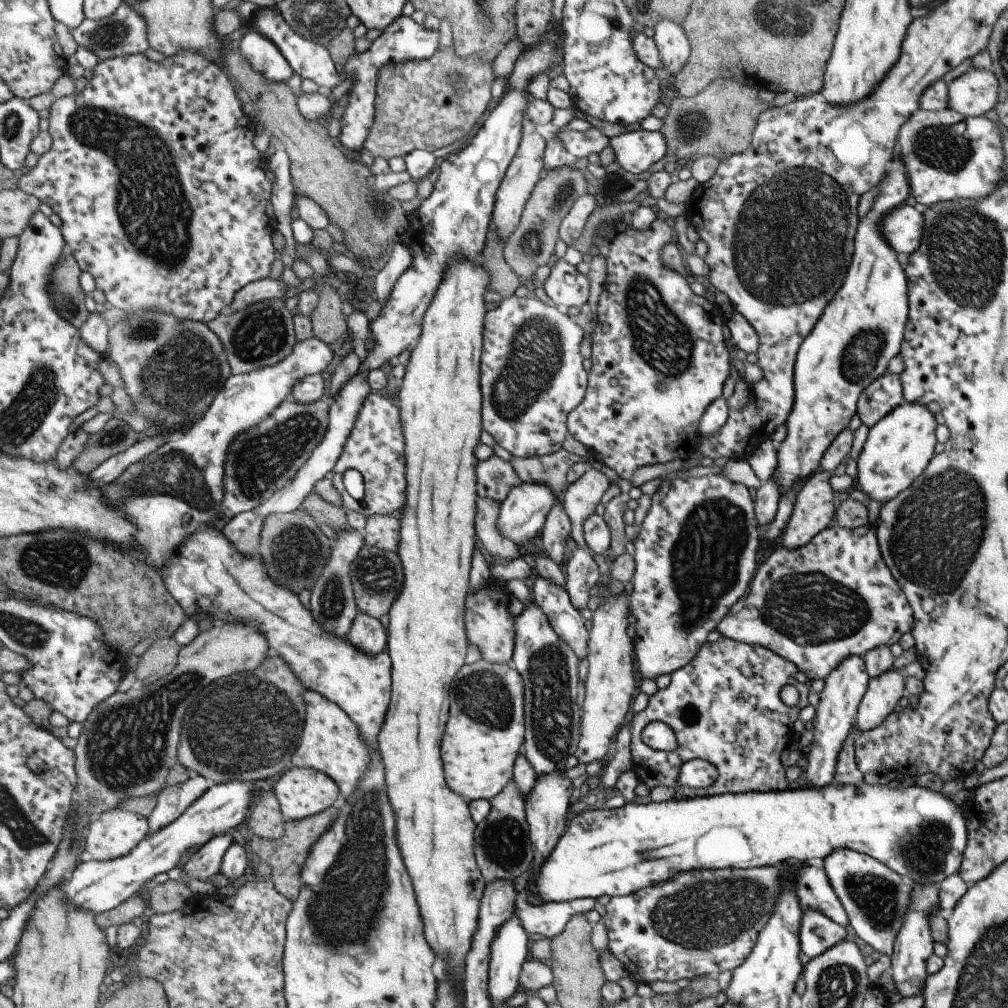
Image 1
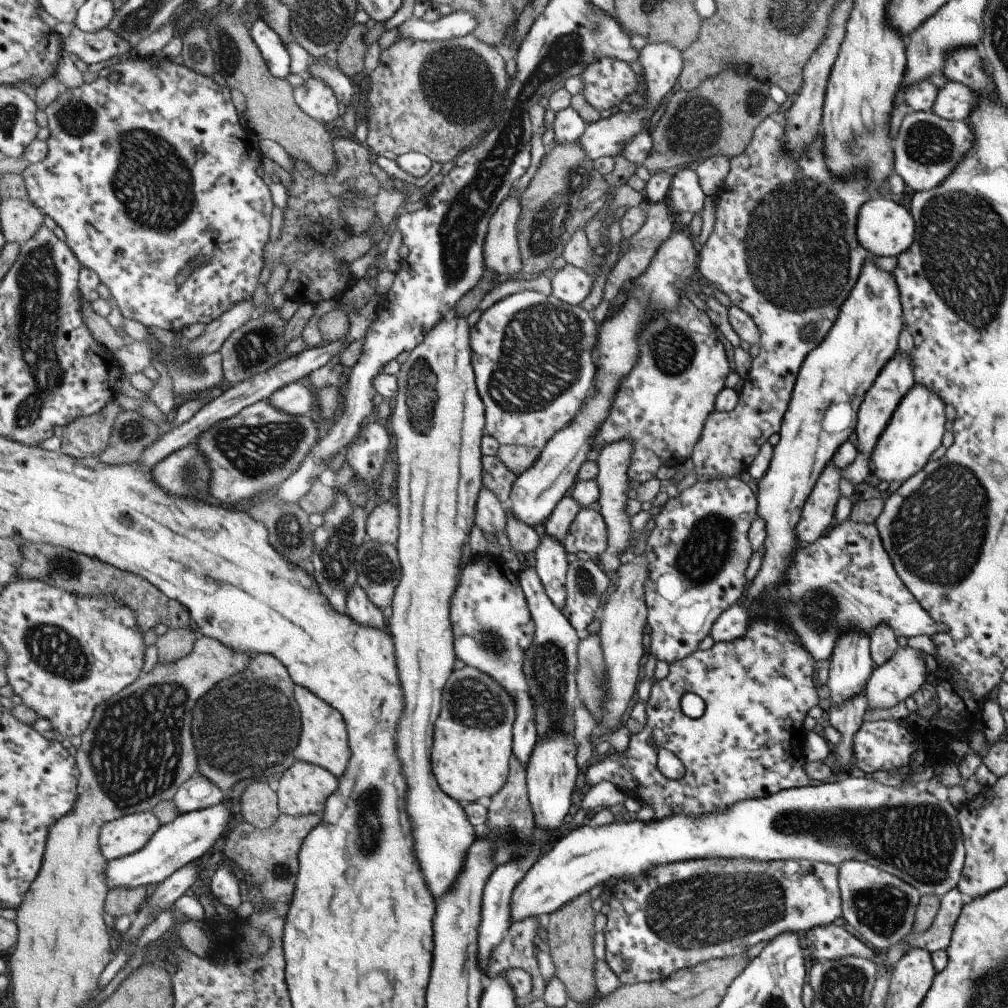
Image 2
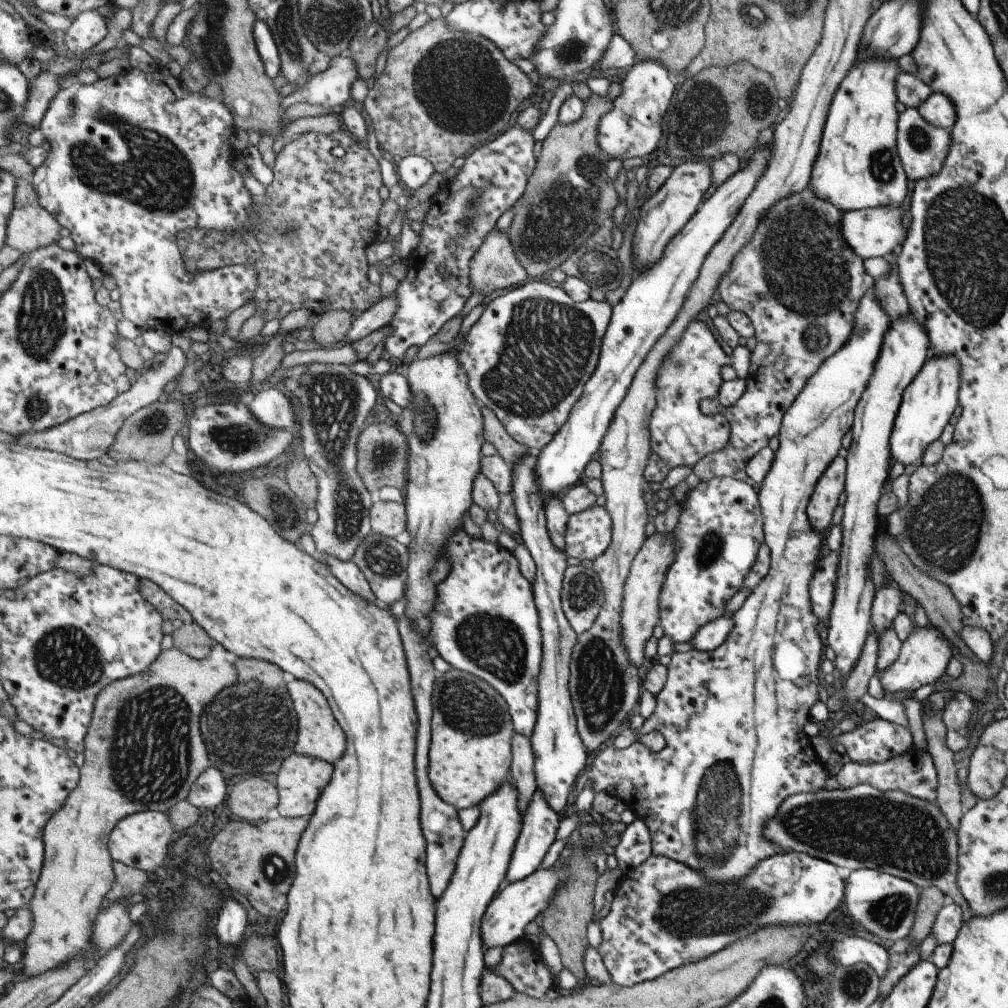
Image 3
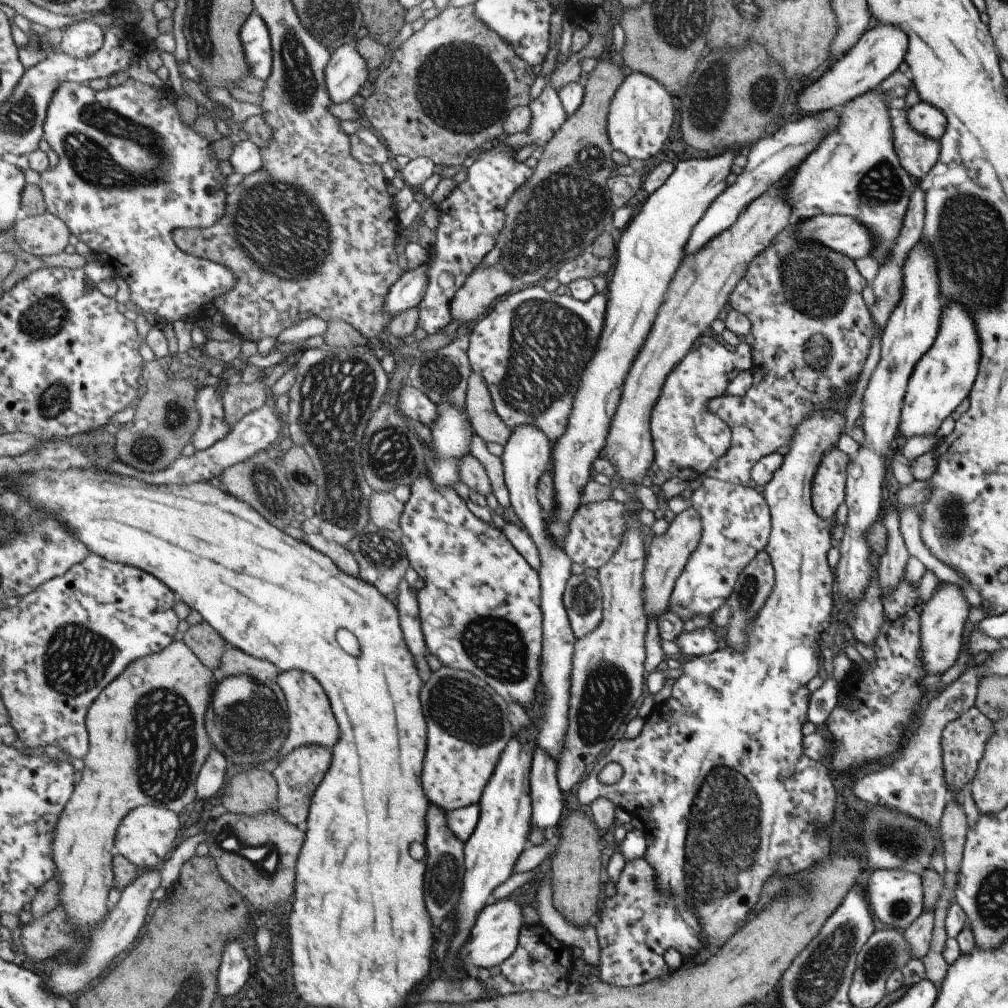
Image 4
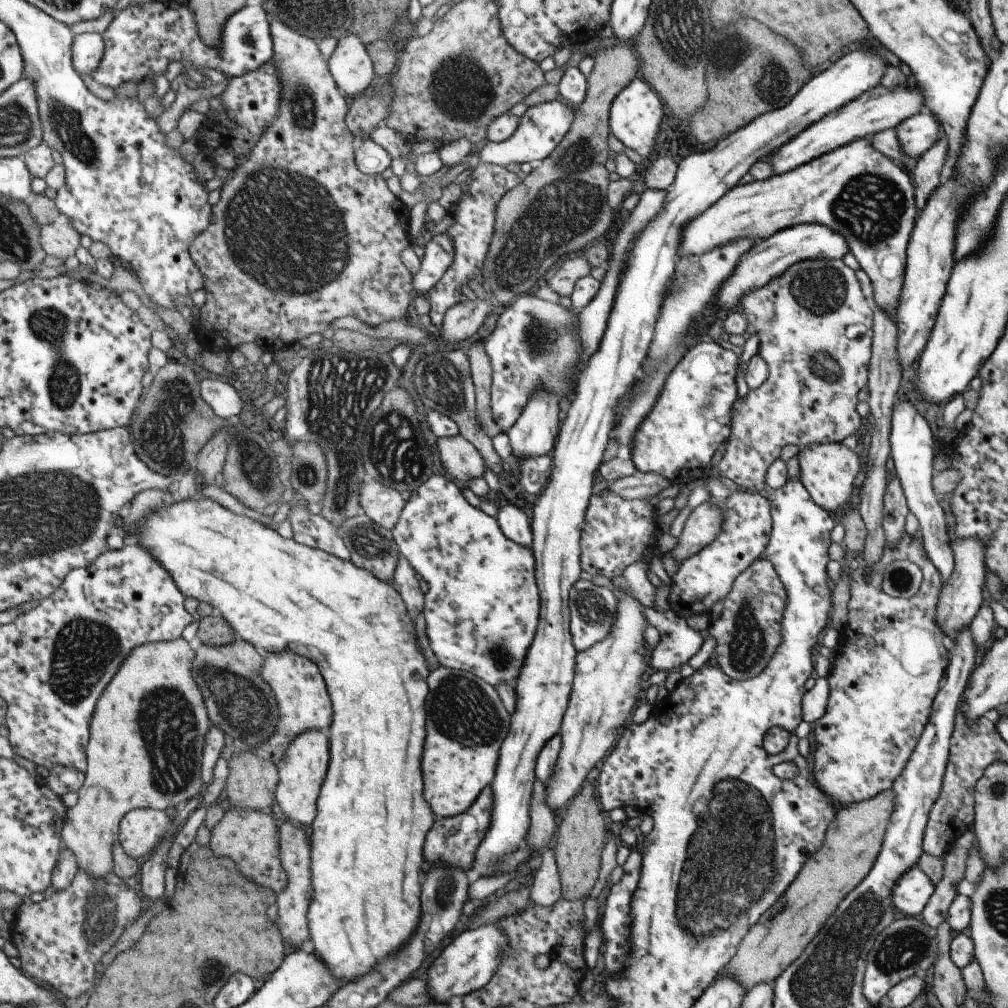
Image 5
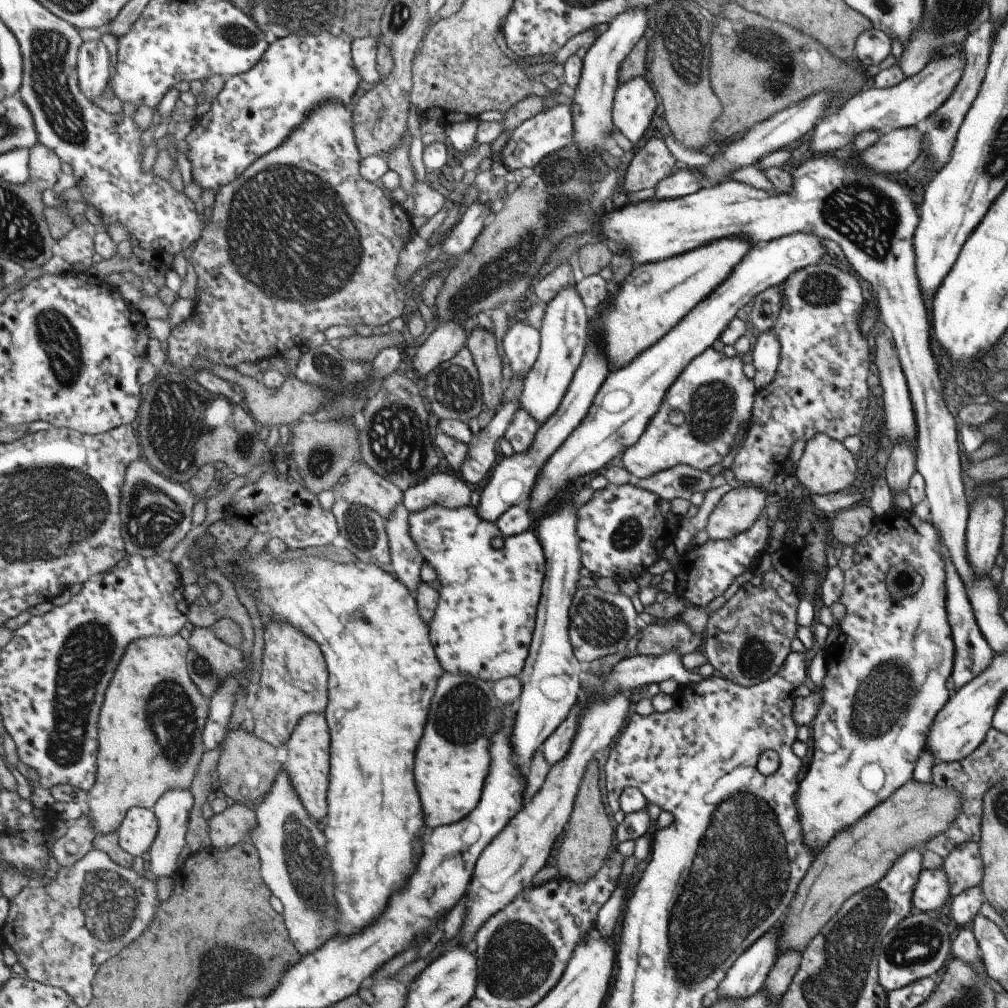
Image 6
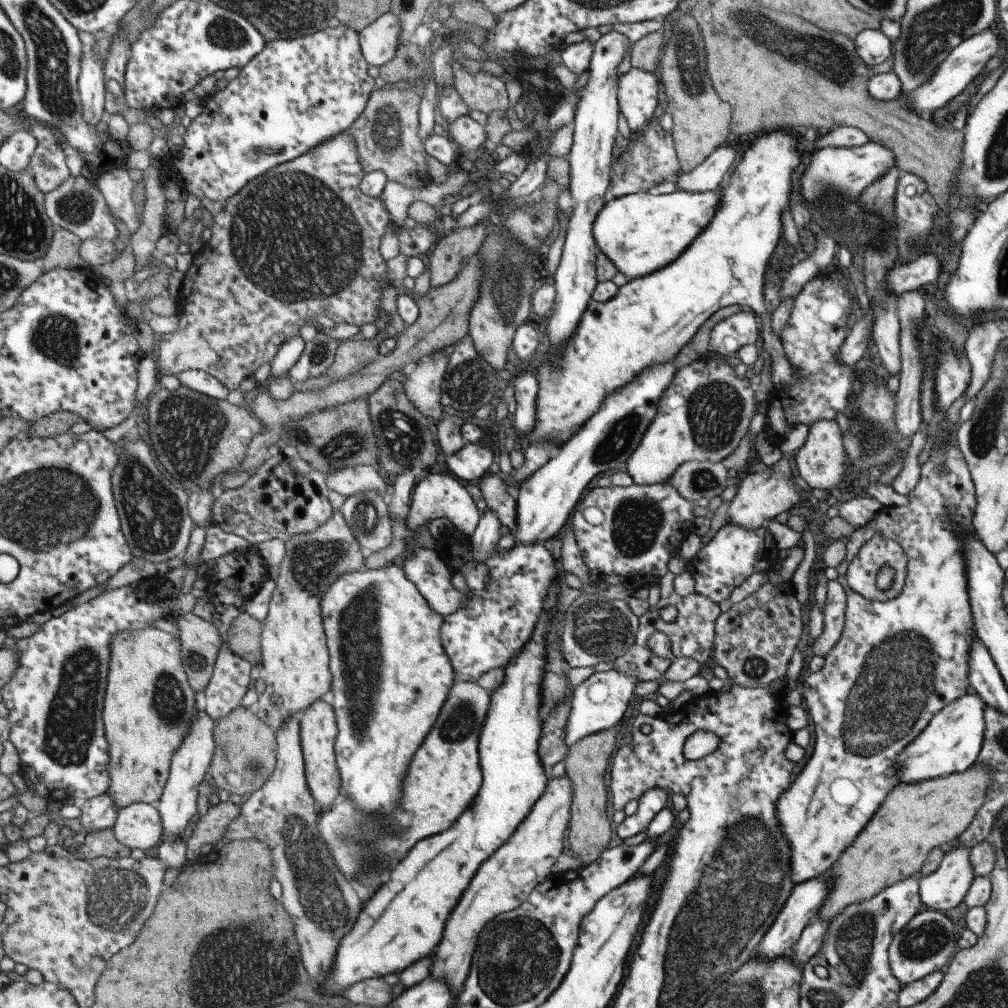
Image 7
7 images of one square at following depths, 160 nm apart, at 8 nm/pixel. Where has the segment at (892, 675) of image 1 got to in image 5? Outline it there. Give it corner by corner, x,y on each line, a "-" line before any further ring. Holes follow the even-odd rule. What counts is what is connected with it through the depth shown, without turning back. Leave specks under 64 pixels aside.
951,538
950,548
954,562
953,571
947,584
939,588
939,600
933,610
933,622
943,634
947,652
949,652
948,648
953,646
953,636
961,632
961,628
968,626
978,612
982,602
981,588
986,574
985,564
983,564
983,542
979,542
977,538
959,538
959,540

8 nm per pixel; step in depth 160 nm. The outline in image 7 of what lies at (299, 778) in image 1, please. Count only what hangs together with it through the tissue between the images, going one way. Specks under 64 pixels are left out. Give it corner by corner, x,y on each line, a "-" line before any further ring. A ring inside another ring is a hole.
330,699
315,702
305,710
300,721
301,744
306,766
306,777
311,793
319,810
329,810
337,801
341,790
341,774
339,774
338,758
336,757
336,742
339,736
338,722
335,720
334,706

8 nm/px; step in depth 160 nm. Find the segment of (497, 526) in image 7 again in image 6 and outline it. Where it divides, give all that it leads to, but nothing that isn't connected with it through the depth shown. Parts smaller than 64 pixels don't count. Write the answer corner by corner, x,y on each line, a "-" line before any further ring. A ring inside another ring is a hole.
591,342
587,346
583,363
576,371
575,379
562,400
559,410
540,426
535,441
526,450
526,453
516,453
513,457
505,457
495,467
486,486
480,488
481,496
478,514
482,520
496,524
501,519
501,516
513,506
521,504
521,502
527,502
532,498
534,485
544,466
557,453
557,450
563,447
567,438
575,432
587,417
593,407
593,400
595,400
601,384
607,380
609,365
602,350
603,345
604,343
601,344
601,350
599,350
597,342

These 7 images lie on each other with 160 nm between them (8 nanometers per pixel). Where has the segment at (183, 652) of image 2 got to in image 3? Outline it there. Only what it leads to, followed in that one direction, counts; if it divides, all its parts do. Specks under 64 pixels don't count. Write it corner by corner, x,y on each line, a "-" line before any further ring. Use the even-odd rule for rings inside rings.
190,623
174,631
172,638
172,648
179,648
185,654
198,660
207,658
216,644
213,638
198,623

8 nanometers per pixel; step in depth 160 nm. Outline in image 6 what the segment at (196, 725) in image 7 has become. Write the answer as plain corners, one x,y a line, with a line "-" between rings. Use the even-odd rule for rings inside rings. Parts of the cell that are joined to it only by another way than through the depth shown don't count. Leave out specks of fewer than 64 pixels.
190,789
169,790
155,804
153,810
158,816
160,830
158,838
151,848
151,855
146,857
146,861
156,877
171,877
172,874
175,874
179,854
185,848
185,836
187,836
187,830
189,830
189,818
191,818
193,806
195,806
195,798
193,798
193,792

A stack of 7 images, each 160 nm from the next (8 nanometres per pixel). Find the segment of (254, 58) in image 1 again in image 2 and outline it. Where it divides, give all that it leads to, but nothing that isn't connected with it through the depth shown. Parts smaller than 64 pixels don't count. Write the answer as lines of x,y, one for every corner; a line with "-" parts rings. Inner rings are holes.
265,19
255,20
250,31
258,47
262,50
271,72
276,77
287,78
291,72
289,69
291,68
291,56
287,52
284,40

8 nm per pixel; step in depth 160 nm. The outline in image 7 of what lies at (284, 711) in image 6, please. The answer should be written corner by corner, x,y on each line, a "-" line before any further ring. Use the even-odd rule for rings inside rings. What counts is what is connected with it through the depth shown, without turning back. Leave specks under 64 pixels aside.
341,510
311,534
299,534
286,544
286,555
279,568
276,589
264,621
262,635
262,677
265,691
255,706
259,718
279,732
293,716
302,720
305,710
315,702
330,699
334,675
329,664
327,634
321,616
321,600
325,590
351,570
365,568
366,553

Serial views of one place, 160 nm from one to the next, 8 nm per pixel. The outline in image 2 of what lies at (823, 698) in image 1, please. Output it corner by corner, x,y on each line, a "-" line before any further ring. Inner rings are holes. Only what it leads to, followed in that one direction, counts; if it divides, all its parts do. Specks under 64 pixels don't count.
847,629
835,641
828,658
827,702
845,702
864,688
873,669
869,643
868,636
859,629

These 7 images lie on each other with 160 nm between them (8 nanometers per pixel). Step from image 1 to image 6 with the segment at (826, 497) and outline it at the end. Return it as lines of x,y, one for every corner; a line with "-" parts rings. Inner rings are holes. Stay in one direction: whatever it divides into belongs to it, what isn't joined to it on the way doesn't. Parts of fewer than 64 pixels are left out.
815,434
806,442
803,454
795,466
794,476
803,485
805,493
815,495
838,493
850,486
855,479
857,468
854,459
855,455
848,452
841,441
832,440
825,434

